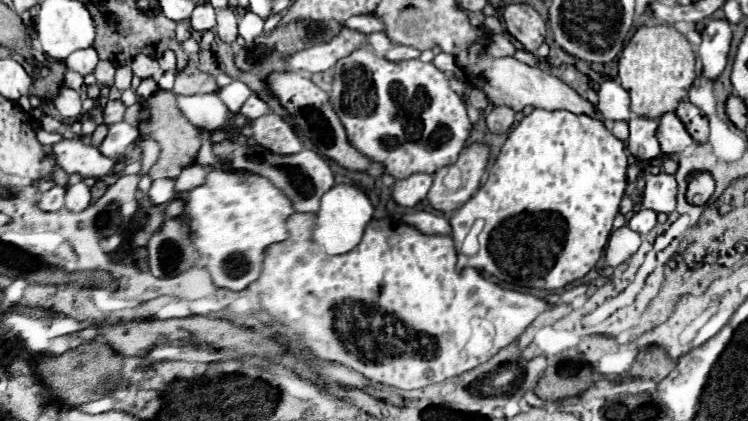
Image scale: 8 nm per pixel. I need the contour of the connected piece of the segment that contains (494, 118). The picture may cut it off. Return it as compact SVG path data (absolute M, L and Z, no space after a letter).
M496 106L488 116L486 124L492 134L506 134L514 122L514 110L508 106Z

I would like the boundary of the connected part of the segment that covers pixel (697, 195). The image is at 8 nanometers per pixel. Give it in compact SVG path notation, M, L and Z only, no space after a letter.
M696 174L690 178L690 186L688 186L690 204L706 204L712 192L714 192L714 180L710 174Z

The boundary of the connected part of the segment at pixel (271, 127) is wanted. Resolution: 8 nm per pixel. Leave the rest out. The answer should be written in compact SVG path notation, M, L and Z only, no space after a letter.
M268 112L256 120L250 122L252 138L256 144L264 146L270 152L276 154L294 154L304 148L302 140L296 136L294 128L278 114Z

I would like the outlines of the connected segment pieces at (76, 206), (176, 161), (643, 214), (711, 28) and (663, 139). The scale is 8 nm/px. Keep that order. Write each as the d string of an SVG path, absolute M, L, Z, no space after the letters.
M80 186L80 190L68 190L66 192L66 208L70 212L82 212L90 206L92 194L88 186Z
M158 90L150 98L146 98L144 100L144 116L140 112L140 126L138 128L140 128L140 134L144 138L154 138L162 148L162 152L160 152L160 164L162 166L154 164L150 168L152 180L156 180L156 178L176 180L186 166L194 164L198 150L200 150L200 134L196 130L196 126L186 122L186 118L182 116L180 108L174 102L174 92Z
M640 208L634 212L634 216L630 218L628 226L638 232L638 234L648 234L654 226L658 224L656 220L656 212L654 210L646 210L646 208Z
M712 20L706 26L706 30L702 32L702 44L698 50L704 78L712 82L718 80L718 76L726 68L730 40L732 40L732 26L726 20Z
M670 112L660 118L660 130L658 130L658 142L662 152L666 154L682 154L686 148L694 146L694 138L688 134L682 120Z

